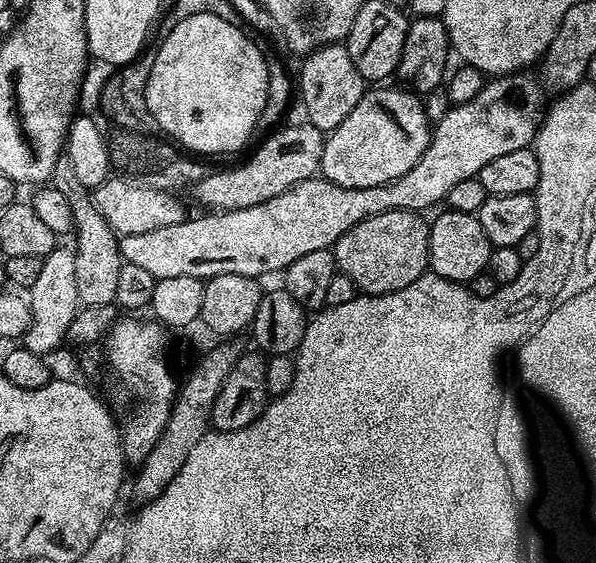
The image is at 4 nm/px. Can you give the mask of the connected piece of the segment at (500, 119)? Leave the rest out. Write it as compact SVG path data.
M515 72L495 77L493 80L487 81L482 87L480 96L468 100L468 104L451 105L448 114L433 127L430 143L424 148L420 160L416 160L416 164L412 164L412 168L408 172L404 172L404 176L392 180L387 186L377 186L376 188L344 188L340 184L332 184L327 178L315 176L304 180L300 184L296 184L292 188L288 188L280 196L272 196L272 200L264 200L260 204L252 204L252 208L206 212L203 213L206 214L203 218L187 217L180 224L167 224L165 228L152 228L152 232L132 232L131 234L121 235L122 261L128 264L136 264L139 268L145 268L147 272L152 272L152 276L156 279L167 278L168 276L196 276L205 280L215 278L216 276L228 276L229 274L232 276L248 276L249 278L261 279L263 277L262 274L274 274L277 270L278 273L285 272L292 264L292 260L300 260L300 256L305 256L307 252L320 252L321 250L331 249L334 243L340 240L340 236L344 236L344 232L348 232L348 228L360 224L360 220L368 220L372 216L380 216L380 212L392 212L393 210L426 212L429 206L434 206L437 202L439 204L445 203L448 192L452 192L452 187L455 184L460 184L460 180L476 178L480 172L480 168L484 168L484 164L488 164L490 161L504 156L507 152L527 149L533 143L534 137L538 135L538 128L542 125L543 117L544 102L542 106L542 86L530 75L530 72Z

